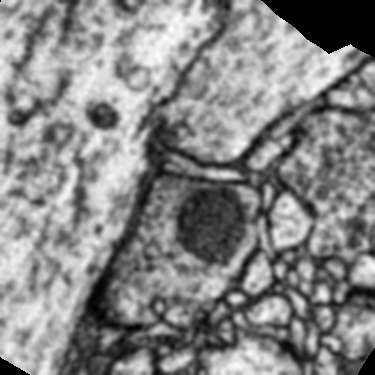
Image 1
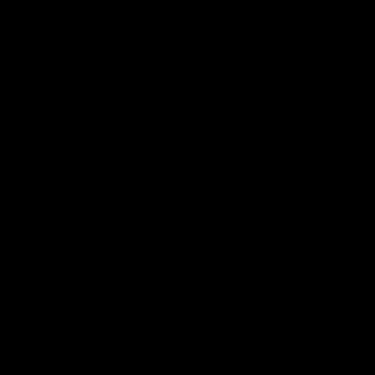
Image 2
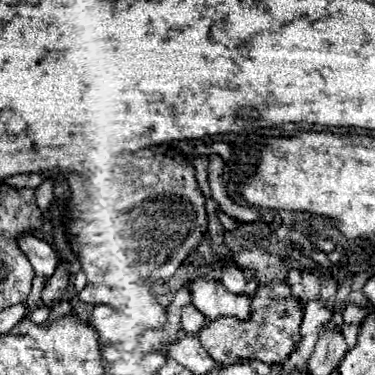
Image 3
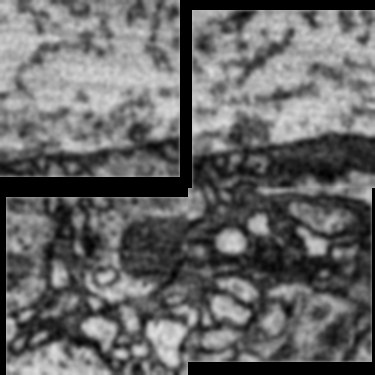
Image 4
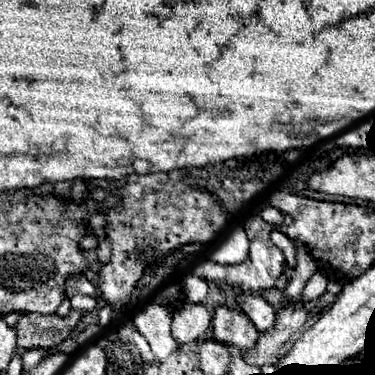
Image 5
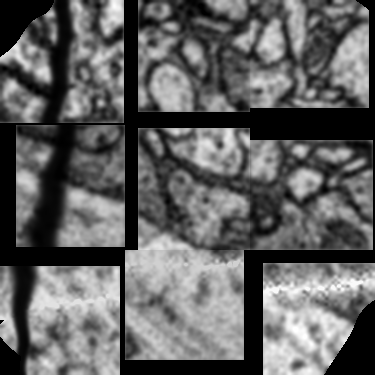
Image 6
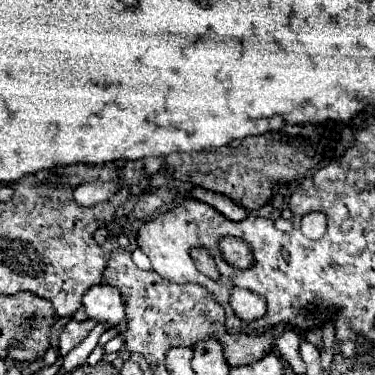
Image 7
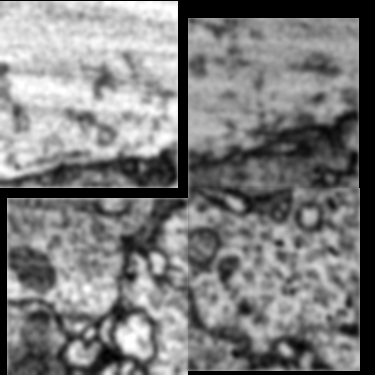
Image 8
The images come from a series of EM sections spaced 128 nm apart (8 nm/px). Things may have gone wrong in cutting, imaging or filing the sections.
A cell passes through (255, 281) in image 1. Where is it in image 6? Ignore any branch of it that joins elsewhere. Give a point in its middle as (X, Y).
(272, 47)

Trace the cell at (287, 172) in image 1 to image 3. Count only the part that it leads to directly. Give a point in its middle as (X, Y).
(274, 331)

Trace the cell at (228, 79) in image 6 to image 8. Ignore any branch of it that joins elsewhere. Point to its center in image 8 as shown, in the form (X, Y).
(186, 342)

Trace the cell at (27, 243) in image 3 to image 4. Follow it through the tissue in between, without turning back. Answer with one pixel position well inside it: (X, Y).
(60, 278)

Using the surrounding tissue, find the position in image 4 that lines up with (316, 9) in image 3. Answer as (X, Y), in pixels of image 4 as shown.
(321, 26)

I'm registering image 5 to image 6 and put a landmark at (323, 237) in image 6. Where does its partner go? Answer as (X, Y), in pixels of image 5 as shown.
(55, 268)

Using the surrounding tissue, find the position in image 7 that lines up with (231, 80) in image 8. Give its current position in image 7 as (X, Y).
(258, 65)

